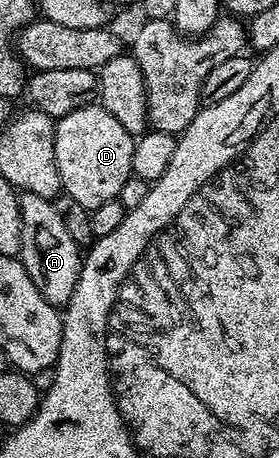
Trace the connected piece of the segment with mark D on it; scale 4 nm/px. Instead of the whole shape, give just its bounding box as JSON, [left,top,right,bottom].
[55,104,135,210]

